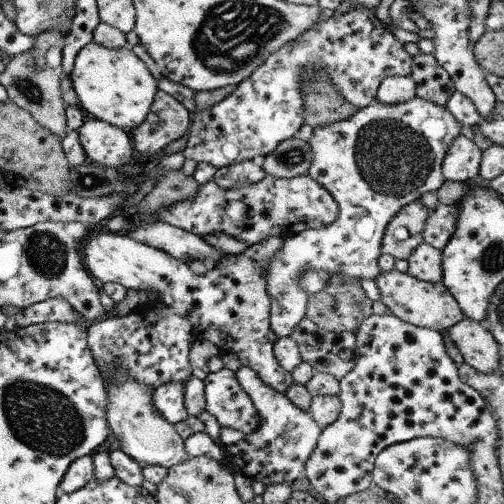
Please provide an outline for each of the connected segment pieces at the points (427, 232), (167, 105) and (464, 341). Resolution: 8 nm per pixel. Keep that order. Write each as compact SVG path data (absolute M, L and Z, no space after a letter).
M440 203L427 218L421 234L424 242L441 251L453 235L457 221L457 208Z
M157 89L148 116L130 132L133 150L156 154L170 141L188 132L190 124L189 110L176 97Z
M464 318L447 331L450 340L470 366L483 373L498 370L499 346L484 324L476 319Z

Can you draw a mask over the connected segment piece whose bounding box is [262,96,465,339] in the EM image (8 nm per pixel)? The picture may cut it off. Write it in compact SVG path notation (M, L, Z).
M416 96L412 100L406 101L405 103L398 103L397 105L385 105L379 103L374 99L367 107L361 108L356 114L348 117L343 121L336 121L335 123L324 125L321 127L313 127L313 133L310 137L309 145L311 146L312 158L309 169L307 170L308 176L312 177L318 184L321 184L338 203L339 215L338 218L328 226L319 229L308 229L298 234L289 236L285 239L282 248L273 256L271 263L267 270L262 274L262 277L267 282L267 291L271 298L271 327L272 332L276 334L277 338L288 337L292 332L292 329L299 323L299 320L305 317L307 311L307 302L310 294L300 288L299 278L305 275L308 269L314 269L317 271L324 271L332 275L344 274L345 277L354 277L357 279L370 278L370 280L376 280L383 272L379 267L379 256L381 255L381 242L391 218L406 205L410 203L418 202L423 194L426 192L432 192L432 190L438 190L444 181L446 180L443 175L443 160L445 159L446 151L450 146L450 143L465 131L461 122L458 122L452 113L444 106L434 104L433 102L422 100Z

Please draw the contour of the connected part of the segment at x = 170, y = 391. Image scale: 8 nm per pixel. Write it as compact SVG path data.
M168 383L160 385L153 392L153 405L170 424L175 425L188 418L184 387L182 383Z

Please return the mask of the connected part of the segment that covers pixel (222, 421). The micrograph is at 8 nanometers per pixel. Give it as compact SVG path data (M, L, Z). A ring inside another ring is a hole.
M234 371L209 372L203 383L205 410L216 418L221 428L234 428L246 435L258 428L260 415L252 399L238 384Z

